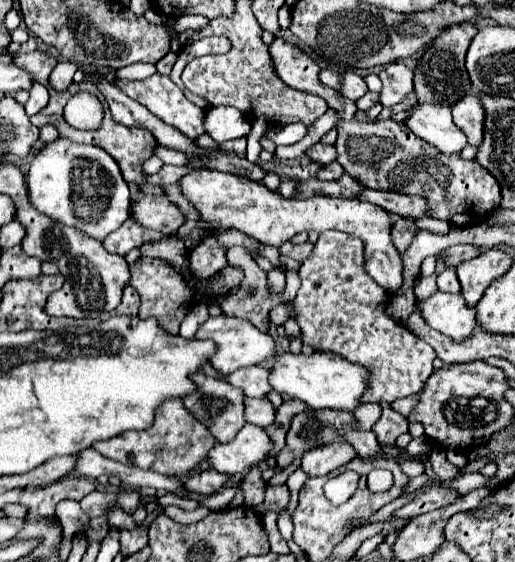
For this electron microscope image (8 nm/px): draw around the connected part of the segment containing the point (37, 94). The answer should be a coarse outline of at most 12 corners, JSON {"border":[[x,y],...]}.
{"border":[[38,82],[24,104],[28,116],[38,114],[50,100],[48,90]]}

